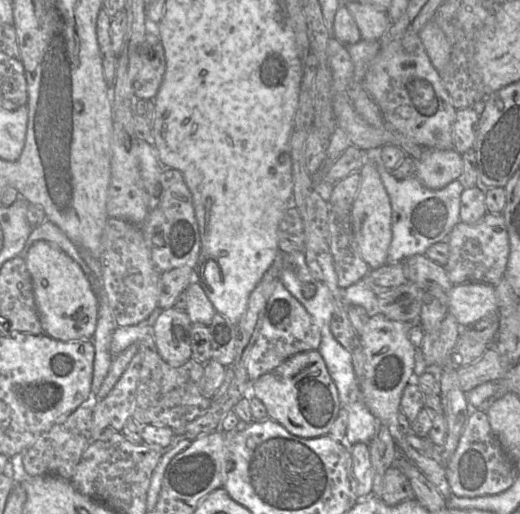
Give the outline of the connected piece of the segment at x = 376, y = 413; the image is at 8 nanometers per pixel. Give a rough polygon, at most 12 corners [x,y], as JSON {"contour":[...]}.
{"contour":[[377,313],[359,336],[362,399],[394,442],[414,375],[412,323]]}

